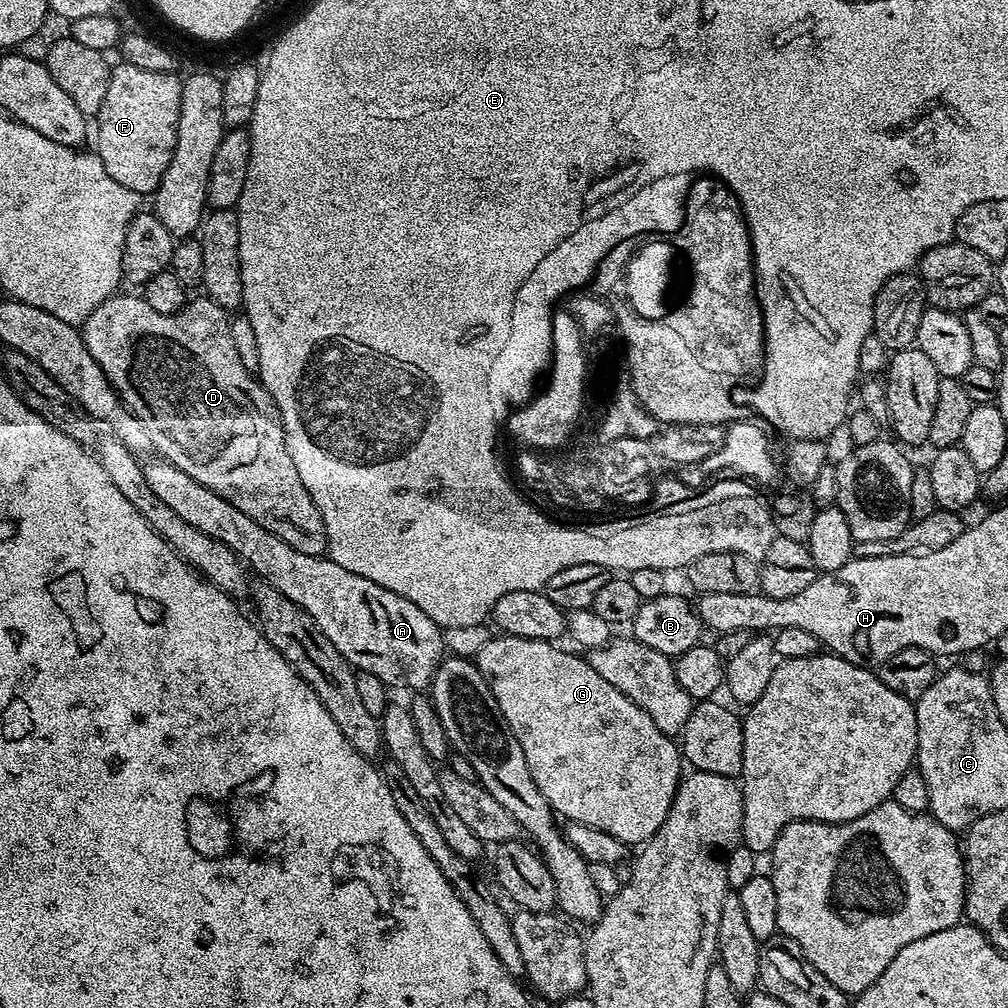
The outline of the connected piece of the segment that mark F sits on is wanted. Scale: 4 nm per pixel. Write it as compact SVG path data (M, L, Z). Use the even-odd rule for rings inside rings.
M117 63L112 68L112 77L106 90L106 98L102 102L102 110L98 117L100 129L95 129L96 148L101 162L104 163L106 174L114 178L126 190L137 194L155 193L156 187L162 182L162 174L166 174L166 166L170 166L170 158L176 149L176 123L180 117L180 86L179 75L170 72L142 70L133 64Z

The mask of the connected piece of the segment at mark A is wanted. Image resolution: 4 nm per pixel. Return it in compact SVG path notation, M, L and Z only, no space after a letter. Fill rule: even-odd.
M156 458L153 464L145 463L143 471L150 489L154 490L154 493L158 494L158 498L166 502L166 505L170 506L170 509L174 510L183 521L190 523L195 530L200 530L202 534L224 543L252 572L254 570L260 575L257 577L263 583L282 590L282 594L286 594L286 598L290 598L290 602L302 606L302 610L306 610L306 614L310 614L310 618L314 618L314 622L322 630L322 634L326 634L326 638L330 638L330 642L334 642L334 650L338 650L338 654L342 654L342 658L346 658L353 669L369 671L392 690L394 688L424 690L429 687L436 667L446 656L444 634L440 625L433 622L422 610L418 610L418 606L414 606L414 602L338 566L330 558L296 552L286 542L282 542L277 536L270 534L270 530L258 526L258 522L254 522L254 518L246 518L246 514L242 514L242 510L235 508L226 498L214 494L214 490L206 490L206 486L202 486L194 478L190 478L190 474L178 470L178 466L174 466L168 460Z

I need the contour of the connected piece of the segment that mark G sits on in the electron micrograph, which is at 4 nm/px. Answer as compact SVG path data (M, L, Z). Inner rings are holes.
M496 634L493 635L490 642L486 642L486 646L482 646L482 650L478 650L474 663L476 669L482 674L482 678L487 682L494 702L498 702L498 710L502 714L502 718L506 718L514 738L518 738L518 746L522 746L522 754L526 754L526 766L530 766L530 774L534 778L534 782L538 782L538 790L542 790L542 798L546 798L546 802L552 807L552 811L556 813L557 817L564 819L565 816L565 821L573 824L585 824L591 828L602 830L606 834L618 838L626 846L643 845L651 840L653 834L666 822L672 800L676 797L676 789L680 787L682 779L681 749L673 737L664 735L658 730L658 726L654 726L654 722L650 718L650 714L646 714L646 710L639 708L629 696L622 694L617 688L610 686L610 682L606 682L606 678L602 678L602 674L598 674L598 670L589 666L583 655L575 656L572 652L563 652L562 649L556 647L560 646L546 640L531 640L530 638Z

